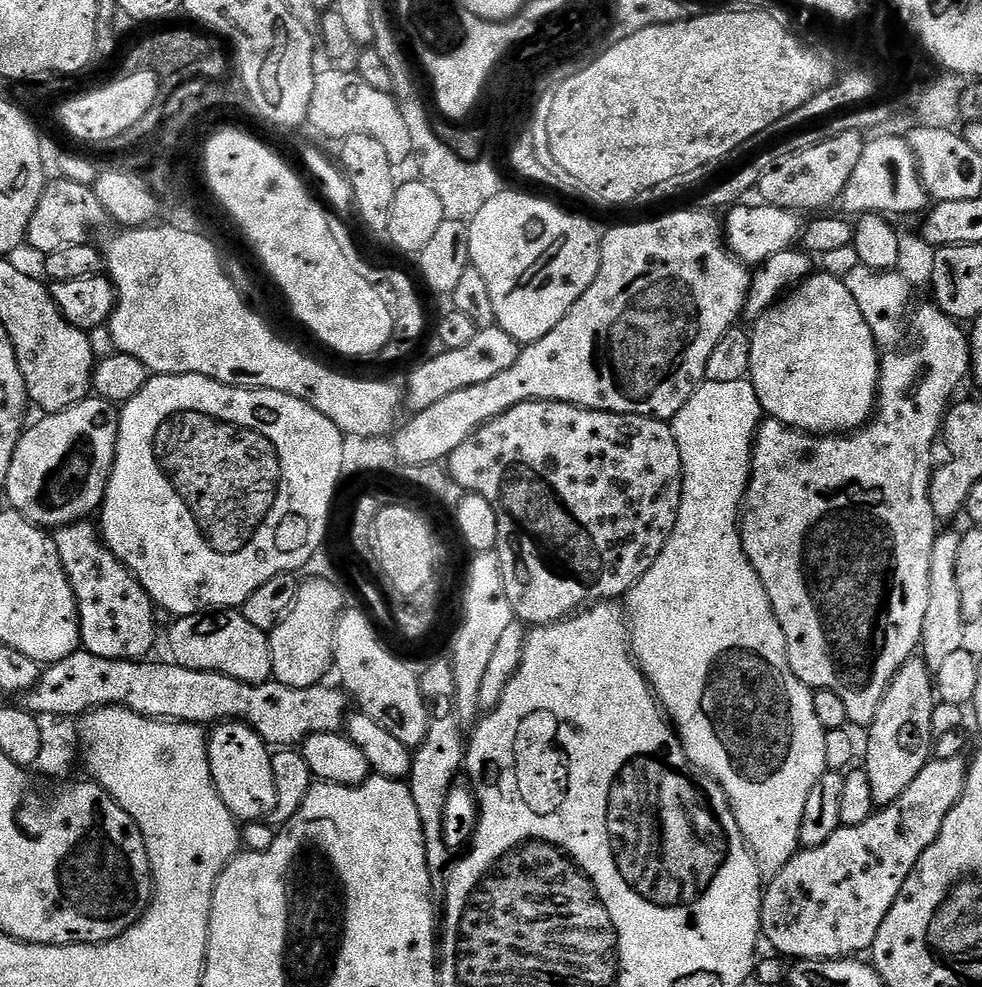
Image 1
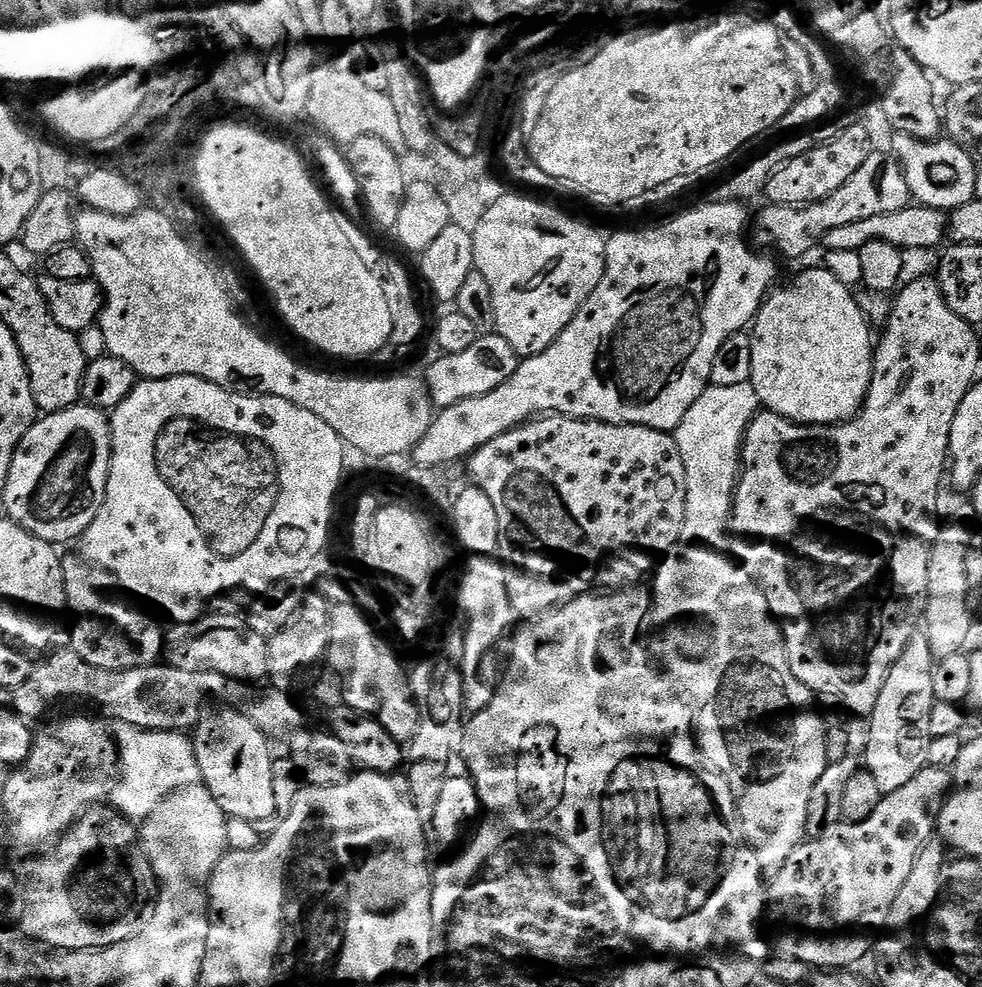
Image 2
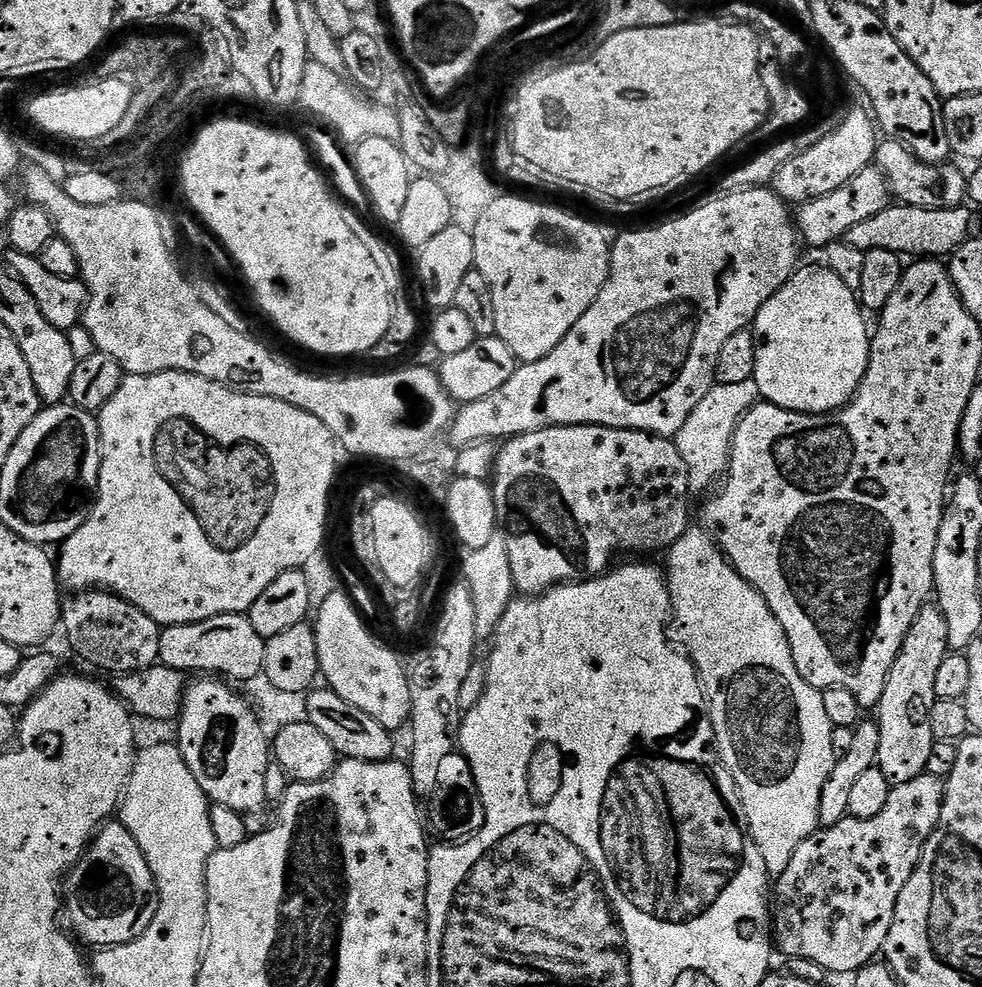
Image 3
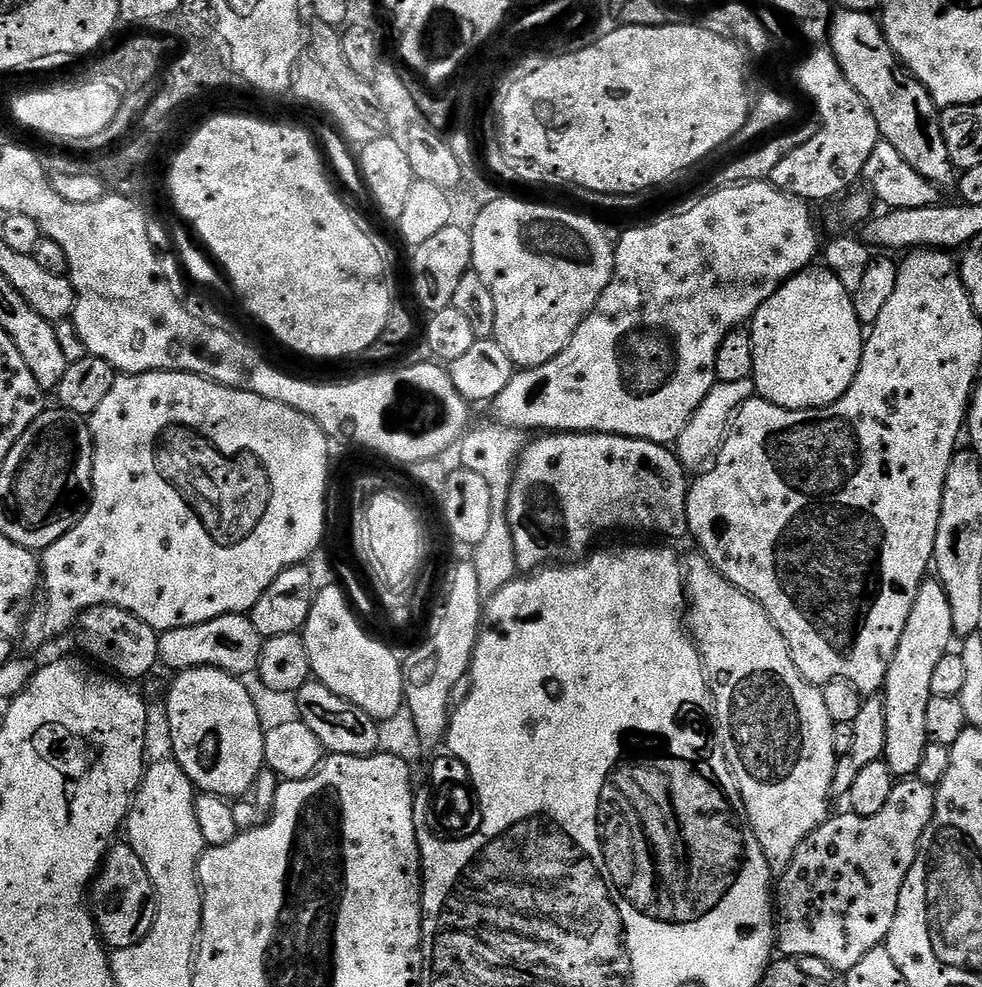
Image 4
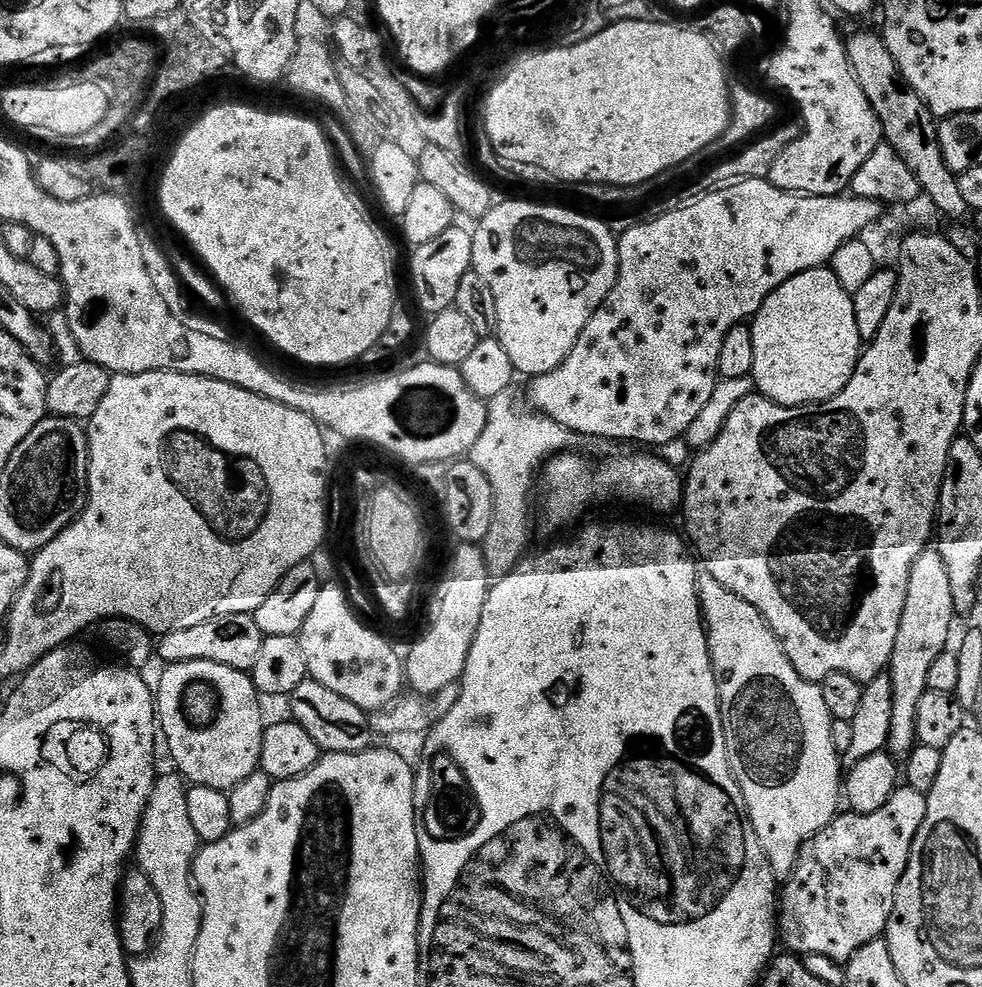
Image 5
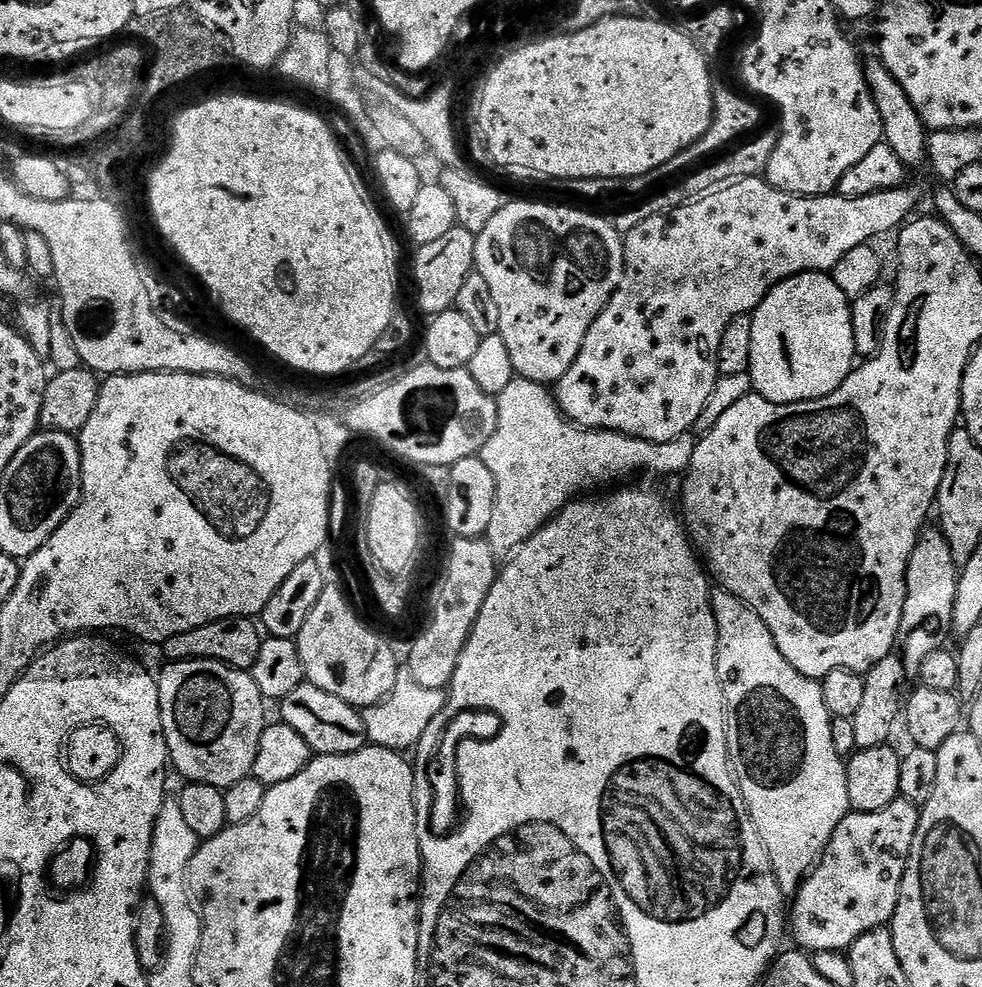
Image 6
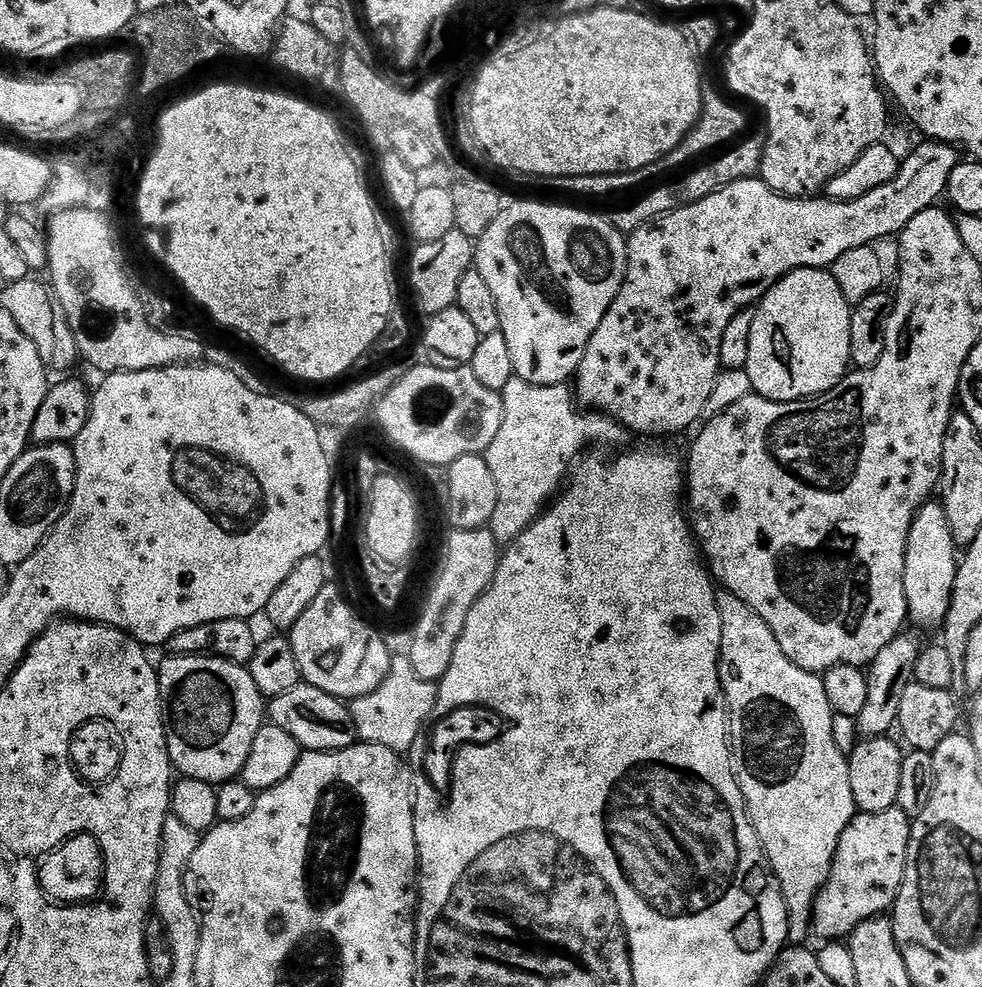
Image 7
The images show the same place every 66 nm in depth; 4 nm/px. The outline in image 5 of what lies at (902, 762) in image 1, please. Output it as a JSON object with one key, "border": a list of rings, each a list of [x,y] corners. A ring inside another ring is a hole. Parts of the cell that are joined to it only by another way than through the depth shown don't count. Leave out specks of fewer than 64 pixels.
{"border":[[[929,546],[914,562],[914,570],[910,570],[910,590],[906,592],[906,606],[902,609],[902,622],[898,622],[898,638],[894,638],[894,654],[890,665],[890,675],[894,682],[894,715],[890,718],[890,738],[887,751],[897,758],[907,757],[916,747],[916,719],[918,704],[922,702],[928,691],[926,677],[930,674],[930,665],[934,658],[942,654],[948,647],[948,639],[952,636],[952,619],[957,619],[958,613],[954,606],[954,593],[950,591],[950,573],[946,570],[946,562],[935,547]]]}

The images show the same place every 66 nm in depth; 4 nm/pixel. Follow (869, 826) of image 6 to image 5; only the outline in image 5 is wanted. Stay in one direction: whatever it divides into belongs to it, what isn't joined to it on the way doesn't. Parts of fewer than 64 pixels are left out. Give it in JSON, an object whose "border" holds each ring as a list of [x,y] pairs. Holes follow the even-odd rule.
{"border":[[[907,786],[897,787],[894,794],[890,794],[890,802],[886,802],[886,806],[882,806],[882,810],[874,810],[874,814],[858,814],[851,810],[838,814],[828,825],[818,834],[814,834],[802,846],[800,856],[796,860],[796,868],[792,875],[782,884],[782,899],[778,904],[778,936],[789,953],[799,954],[801,957],[808,955],[825,955],[837,962],[846,962],[858,950],[862,950],[862,946],[866,946],[866,942],[871,940],[879,940],[888,931],[888,923],[890,922],[890,914],[894,910],[894,898],[898,894],[898,882],[902,882],[902,874],[906,874],[906,866],[910,862],[910,854],[914,846],[914,838],[918,834],[918,830],[922,826],[922,822],[926,818],[926,806],[928,805],[928,797],[923,792],[914,790]]]}

